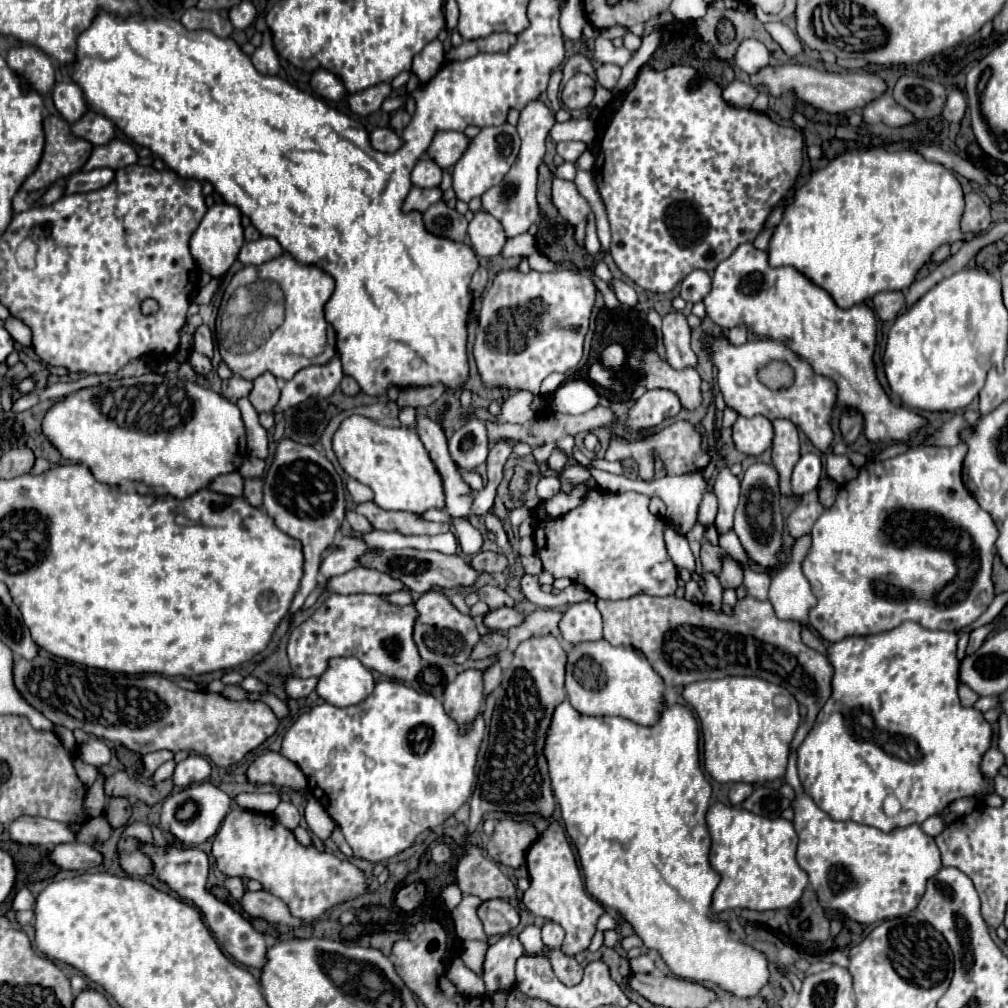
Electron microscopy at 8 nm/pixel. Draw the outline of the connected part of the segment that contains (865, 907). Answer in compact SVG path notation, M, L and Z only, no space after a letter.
M794 754L788 762L784 780L796 792L796 800L792 802L794 828L798 834L796 860L808 874L818 904L822 908L840 910L860 924L874 924L910 914L920 902L920 896L924 896L924 884L928 878L942 868L934 838L926 836L918 824L882 832L874 826L852 820L832 820L812 802L804 788L800 788Z

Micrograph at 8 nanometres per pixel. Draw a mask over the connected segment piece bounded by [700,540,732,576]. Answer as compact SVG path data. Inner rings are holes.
M708 540L702 542L702 548L700 548L700 564L702 564L702 570L704 572L712 572L712 574L720 576L722 560L724 558L732 558L732 556L724 548L720 548L716 544L710 544Z

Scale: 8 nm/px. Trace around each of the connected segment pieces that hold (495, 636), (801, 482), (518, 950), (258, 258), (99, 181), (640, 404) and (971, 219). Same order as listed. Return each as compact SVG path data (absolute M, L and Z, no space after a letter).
M500 632L486 634L486 636L482 636L480 644L474 648L472 660L484 660L484 658L490 658L490 656L502 652L506 646L508 646L508 638L506 638L504 634L500 634Z
M804 454L792 472L792 490L796 496L806 494L818 486L822 478L822 462L818 454Z
M506 934L488 948L484 962L484 984L488 996L514 986L514 964L522 954L524 946L516 934Z
M260 238L260 240L254 240L254 242L246 242L238 254L238 260L242 264L264 264L268 260L274 260L276 256L280 256L284 250L282 246L274 240L274 238Z
M96 168L92 172L76 172L70 176L66 184L66 194L74 192L92 192L108 186L114 180L114 170L110 168Z
M646 390L634 406L628 410L626 418L626 432L640 434L658 424L666 418L676 416L682 410L678 396L670 390Z
M976 192L966 194L966 208L960 222L962 232L982 234L988 230L988 226L990 226L990 208L984 204L984 200Z

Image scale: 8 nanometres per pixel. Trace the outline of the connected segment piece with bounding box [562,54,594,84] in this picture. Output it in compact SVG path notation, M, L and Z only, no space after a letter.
M576 54L576 56L572 56L566 64L564 64L564 78L562 78L562 84L566 84L576 72L584 72L584 74L588 74L588 76L592 76L594 78L594 68L592 68L592 64L590 64L590 60L588 58L584 58L582 54Z

